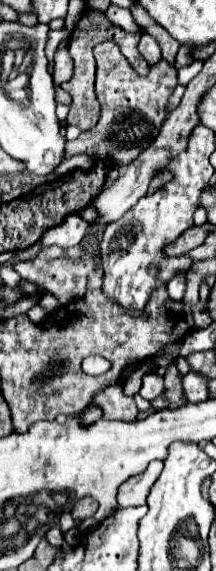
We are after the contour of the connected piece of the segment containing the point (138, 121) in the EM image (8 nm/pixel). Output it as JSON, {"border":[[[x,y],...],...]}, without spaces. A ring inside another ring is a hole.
{"border":[[[102,41],[93,49],[98,73],[95,78],[95,93],[102,107],[102,117],[98,125],[90,131],[80,133],[76,141],[66,143],[64,157],[70,159],[74,155],[92,155],[106,159],[110,157],[114,165],[126,165],[138,157],[150,141],[158,135],[158,129],[168,117],[168,99],[172,91],[178,85],[176,79],[176,67],[168,65],[164,59],[160,59],[156,65],[150,67],[150,73],[146,77],[140,77],[134,73],[128,59],[122,55],[120,47],[114,41]]]}

